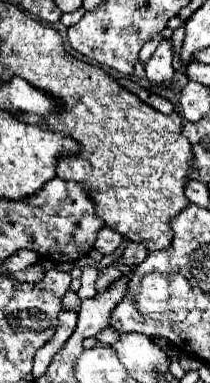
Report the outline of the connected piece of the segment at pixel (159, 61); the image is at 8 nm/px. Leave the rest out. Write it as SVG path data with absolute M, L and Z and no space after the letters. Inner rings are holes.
M162 39L156 53L144 63L146 69L146 77L150 81L164 81L170 79L174 73L172 67L172 59L174 59L174 47L172 47L172 39Z

